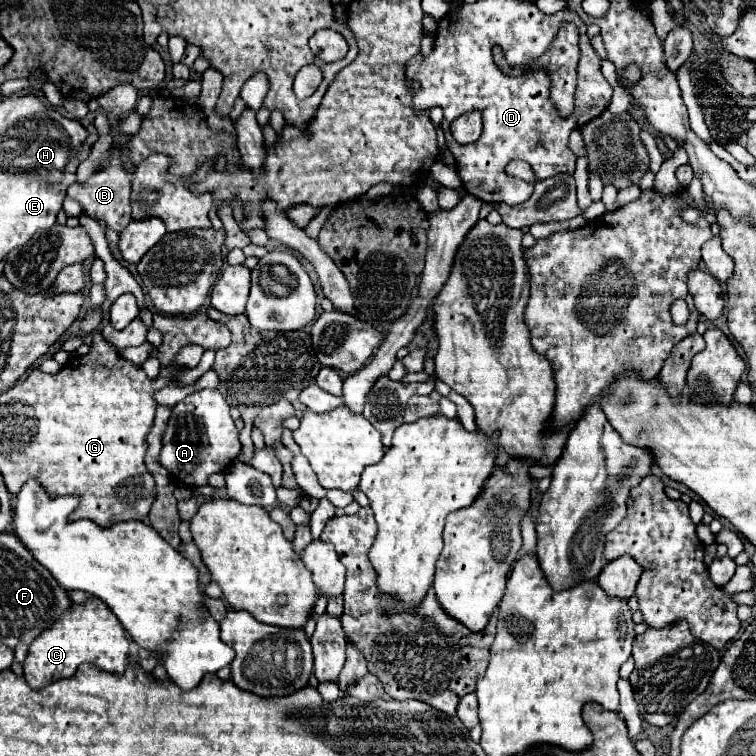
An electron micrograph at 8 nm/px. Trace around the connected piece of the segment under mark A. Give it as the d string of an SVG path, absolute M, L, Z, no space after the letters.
M210 388L186 396L172 408L162 444L164 446L160 452L160 464L166 466L178 482L190 488L206 486L208 478L216 472L224 472L242 450L228 402L218 390Z

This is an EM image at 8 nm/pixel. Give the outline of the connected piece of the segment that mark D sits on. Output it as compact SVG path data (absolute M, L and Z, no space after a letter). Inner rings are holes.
M462 4L438 22L430 56L416 56L416 60L408 62L408 76L422 84L416 94L416 108L444 108L446 142L454 154L458 176L468 194L490 204L504 202L514 206L528 200L534 186L506 174L506 166L512 160L526 160L538 180L560 172L574 172L576 156L568 148L570 132L600 116L612 98L612 86L600 70L600 56L594 52L586 36L586 24L580 22L578 30L582 60L577 68L576 112L568 118L556 116L556 108L550 104L544 70L530 72L522 78L510 78L498 70L492 58L492 44L488 42L490 28L484 28L484 24L472 24L472 4ZM470 110L482 110L482 136L472 144L458 144L450 134L450 124L454 118Z

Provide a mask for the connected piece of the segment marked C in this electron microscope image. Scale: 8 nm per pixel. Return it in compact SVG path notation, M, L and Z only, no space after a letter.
M98 598L86 604L74 604L72 612L68 612L68 616L64 616L56 628L48 628L48 632L44 632L44 636L40 636L40 640L28 648L28 656L24 660L24 678L30 688L42 690L60 678L70 678L82 662L92 662L96 668L114 674L122 674L128 666L126 632L114 612Z

